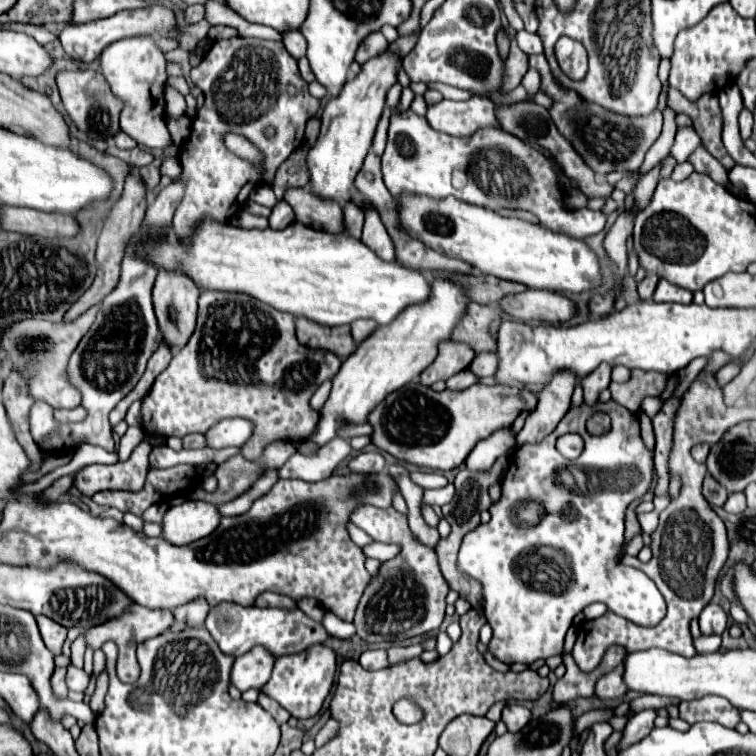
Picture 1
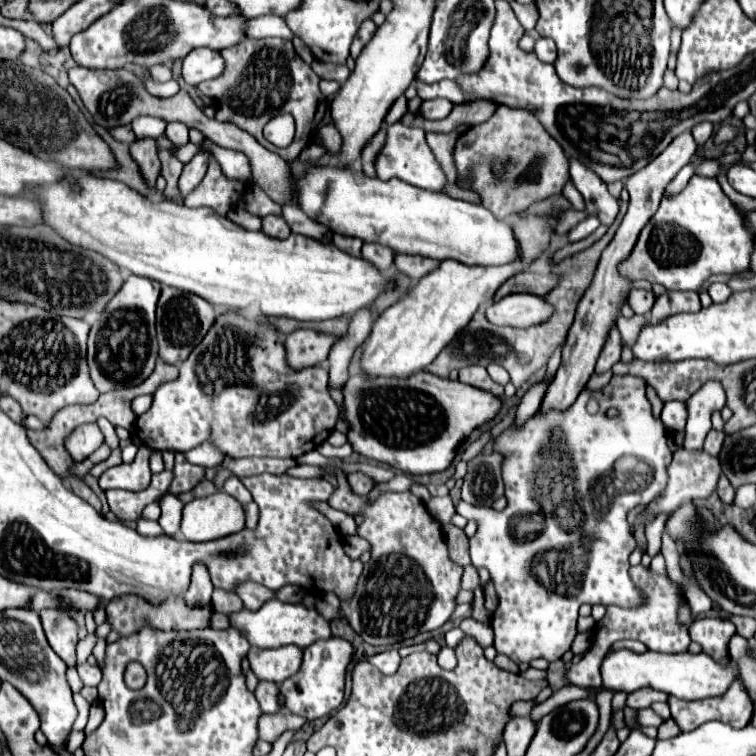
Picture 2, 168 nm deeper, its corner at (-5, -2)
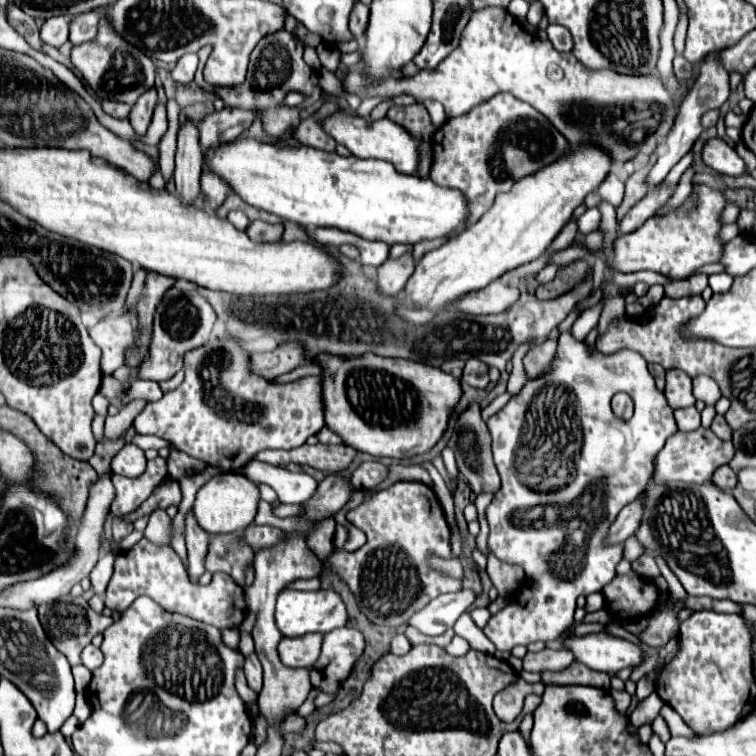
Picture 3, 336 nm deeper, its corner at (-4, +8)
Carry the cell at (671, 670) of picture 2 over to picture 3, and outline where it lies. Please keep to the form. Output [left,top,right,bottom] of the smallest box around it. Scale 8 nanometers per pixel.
[564,630,642,674]

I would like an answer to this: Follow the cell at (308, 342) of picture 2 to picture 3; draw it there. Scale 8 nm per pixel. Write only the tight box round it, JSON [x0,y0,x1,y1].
[250,342,304,380]

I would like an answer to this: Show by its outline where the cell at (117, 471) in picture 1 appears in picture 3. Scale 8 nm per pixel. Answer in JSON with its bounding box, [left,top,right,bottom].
[112,444,146,478]

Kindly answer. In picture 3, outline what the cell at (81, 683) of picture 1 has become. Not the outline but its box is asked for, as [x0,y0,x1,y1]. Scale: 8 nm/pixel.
[82,644,102,670]

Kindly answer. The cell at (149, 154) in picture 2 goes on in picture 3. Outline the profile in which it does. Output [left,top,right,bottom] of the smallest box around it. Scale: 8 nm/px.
[130,88,158,134]

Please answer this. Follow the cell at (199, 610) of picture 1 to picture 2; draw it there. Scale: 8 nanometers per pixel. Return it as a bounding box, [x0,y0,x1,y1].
[185,564,213,608]

